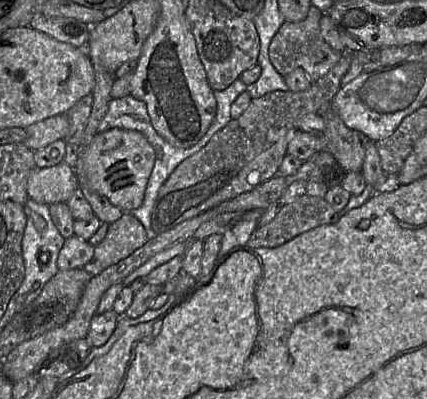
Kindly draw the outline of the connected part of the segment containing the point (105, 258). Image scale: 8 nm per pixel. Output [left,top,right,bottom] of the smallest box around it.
[83,212,147,276]

